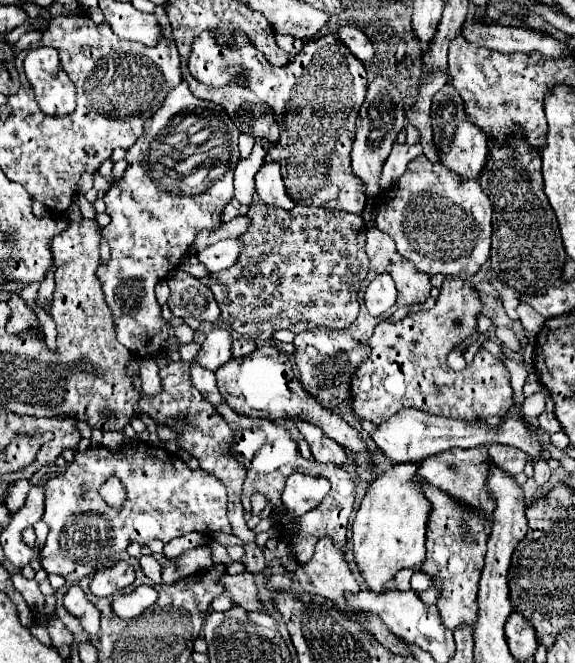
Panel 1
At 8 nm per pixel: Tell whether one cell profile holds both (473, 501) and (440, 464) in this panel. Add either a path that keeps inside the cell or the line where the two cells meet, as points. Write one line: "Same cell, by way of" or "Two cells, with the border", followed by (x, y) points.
Same cell, by way of (451, 487)

